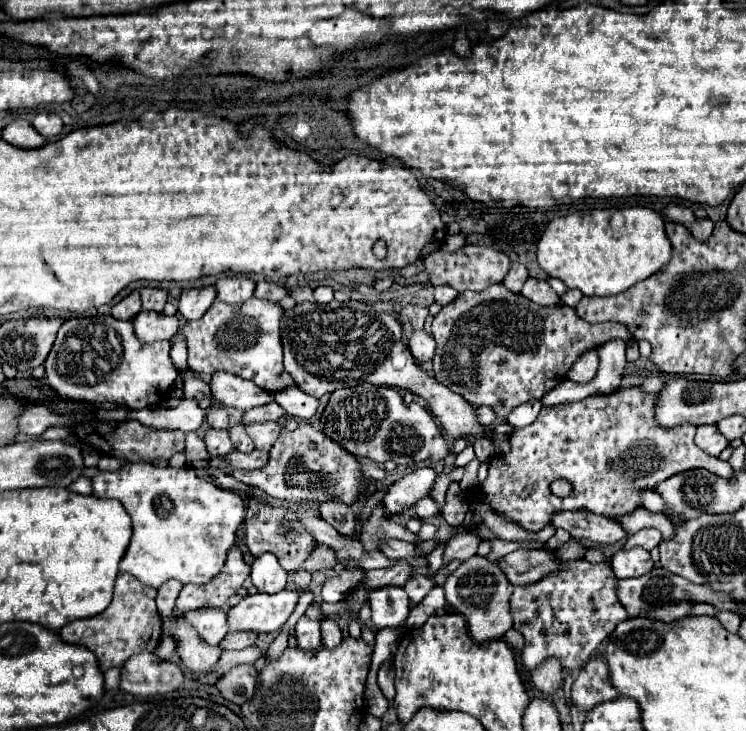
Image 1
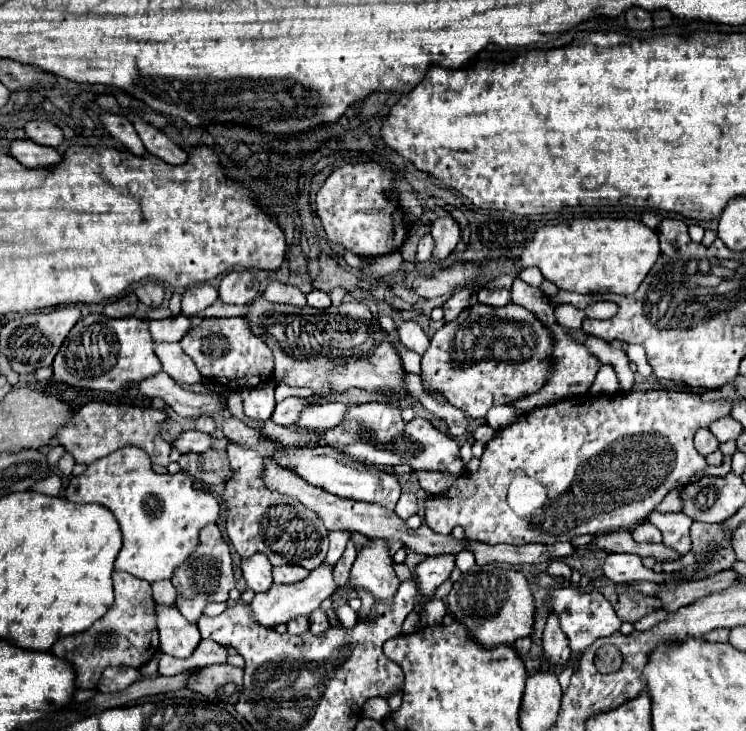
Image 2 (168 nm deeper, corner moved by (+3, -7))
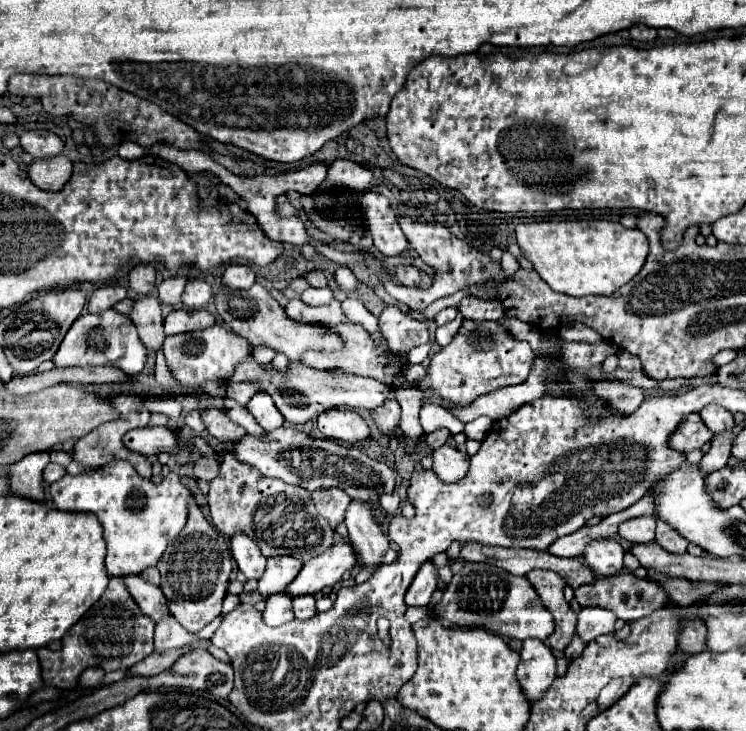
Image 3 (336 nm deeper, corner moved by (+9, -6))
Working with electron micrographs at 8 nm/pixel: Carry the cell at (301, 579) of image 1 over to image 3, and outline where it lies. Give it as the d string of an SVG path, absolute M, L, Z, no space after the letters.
M274 556L268 558L266 570L258 580L258 592L262 596L270 596L276 592L284 592L288 584L298 576L302 562L294 556Z

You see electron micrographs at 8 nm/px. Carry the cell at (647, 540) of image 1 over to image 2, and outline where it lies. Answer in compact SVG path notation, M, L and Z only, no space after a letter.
M648 521L646 523L640 523L634 531L632 531L632 537L638 541L638 543L662 543L662 535L656 527L652 527Z

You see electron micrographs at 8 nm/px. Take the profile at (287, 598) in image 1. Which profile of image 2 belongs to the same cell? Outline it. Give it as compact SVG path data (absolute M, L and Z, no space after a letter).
M320 565L318 569L314 569L304 581L294 583L294 585L272 585L272 591L266 593L258 593L252 599L252 613L254 613L254 621L264 625L264 627L276 627L280 623L288 623L294 617L300 615L310 615L312 611L316 611L320 607L320 603L324 599L328 599L332 593L336 591L336 583L332 579L332 567Z

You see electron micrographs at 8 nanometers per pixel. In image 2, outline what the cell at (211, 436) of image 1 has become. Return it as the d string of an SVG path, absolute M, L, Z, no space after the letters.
M196 429L182 433L174 441L174 447L180 449L182 453L204 453L204 451L212 449L212 445L214 445L214 437L208 435L208 433L196 431Z

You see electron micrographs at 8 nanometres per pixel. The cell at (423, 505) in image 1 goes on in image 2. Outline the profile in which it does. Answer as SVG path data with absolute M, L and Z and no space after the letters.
M404 493L402 497L400 497L400 501L398 501L398 505L396 505L396 515L400 517L400 519L410 519L412 515L416 515L418 513L418 499L416 499L416 495L412 495L412 493Z

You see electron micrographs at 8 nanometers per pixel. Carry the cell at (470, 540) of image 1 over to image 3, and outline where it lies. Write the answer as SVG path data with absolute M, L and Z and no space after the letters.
M432 562L422 564L422 568L418 570L414 582L410 584L408 592L406 592L406 604L408 606L426 606L436 590L438 584L438 570Z

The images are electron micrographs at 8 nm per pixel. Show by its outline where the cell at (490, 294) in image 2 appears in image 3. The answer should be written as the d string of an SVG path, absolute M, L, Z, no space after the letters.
M466 296L458 302L458 310L462 312L462 318L470 318L476 322L484 322L484 320L498 320L500 316L504 316L504 310L498 310L498 306L494 306L494 302L478 302L474 296Z

